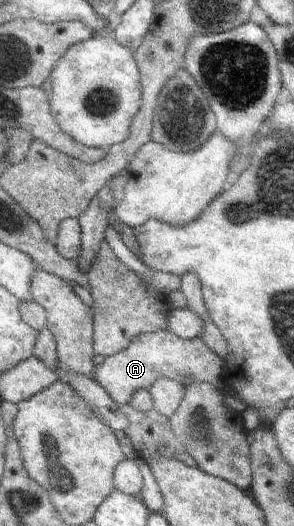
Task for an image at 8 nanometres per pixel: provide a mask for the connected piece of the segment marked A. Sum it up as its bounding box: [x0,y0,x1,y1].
[95,329,228,405]

